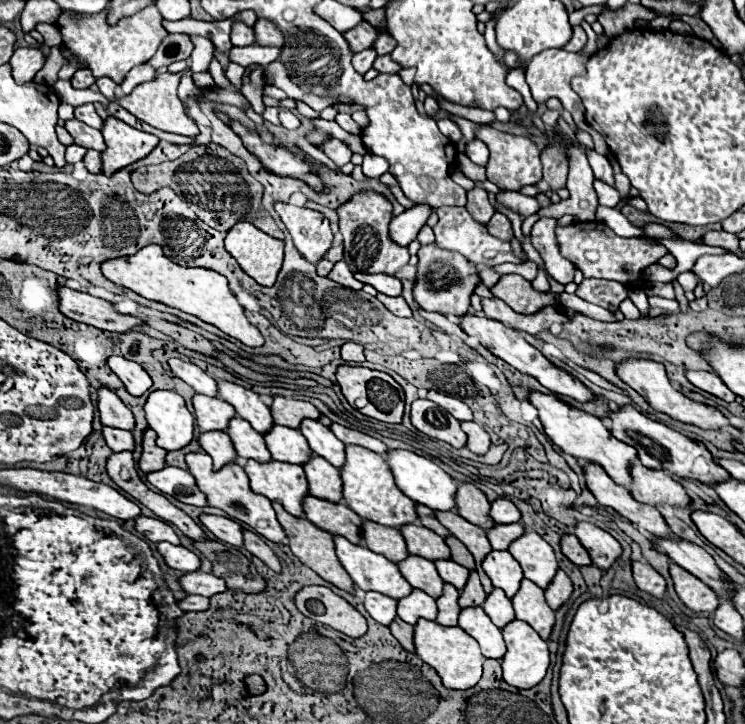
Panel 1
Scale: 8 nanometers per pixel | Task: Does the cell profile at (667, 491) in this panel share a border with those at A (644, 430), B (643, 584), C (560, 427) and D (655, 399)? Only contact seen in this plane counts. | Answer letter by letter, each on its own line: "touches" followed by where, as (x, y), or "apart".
A: touches (653, 468)
B: apart
C: touches (629, 472)
D: apart

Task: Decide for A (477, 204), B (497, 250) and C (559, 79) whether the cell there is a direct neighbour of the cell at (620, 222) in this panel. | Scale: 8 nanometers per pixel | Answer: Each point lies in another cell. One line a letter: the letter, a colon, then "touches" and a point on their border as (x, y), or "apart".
A: apart
B: apart
C: apart

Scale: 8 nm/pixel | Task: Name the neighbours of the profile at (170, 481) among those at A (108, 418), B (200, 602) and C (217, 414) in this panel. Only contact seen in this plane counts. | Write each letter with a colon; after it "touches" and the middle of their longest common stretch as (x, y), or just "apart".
A: apart
B: apart
C: apart

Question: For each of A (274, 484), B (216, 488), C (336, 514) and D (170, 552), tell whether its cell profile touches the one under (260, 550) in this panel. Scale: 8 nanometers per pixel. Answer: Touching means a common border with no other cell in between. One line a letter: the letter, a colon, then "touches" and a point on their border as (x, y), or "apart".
A: apart
B: touches (258, 534)
C: apart
D: apart

